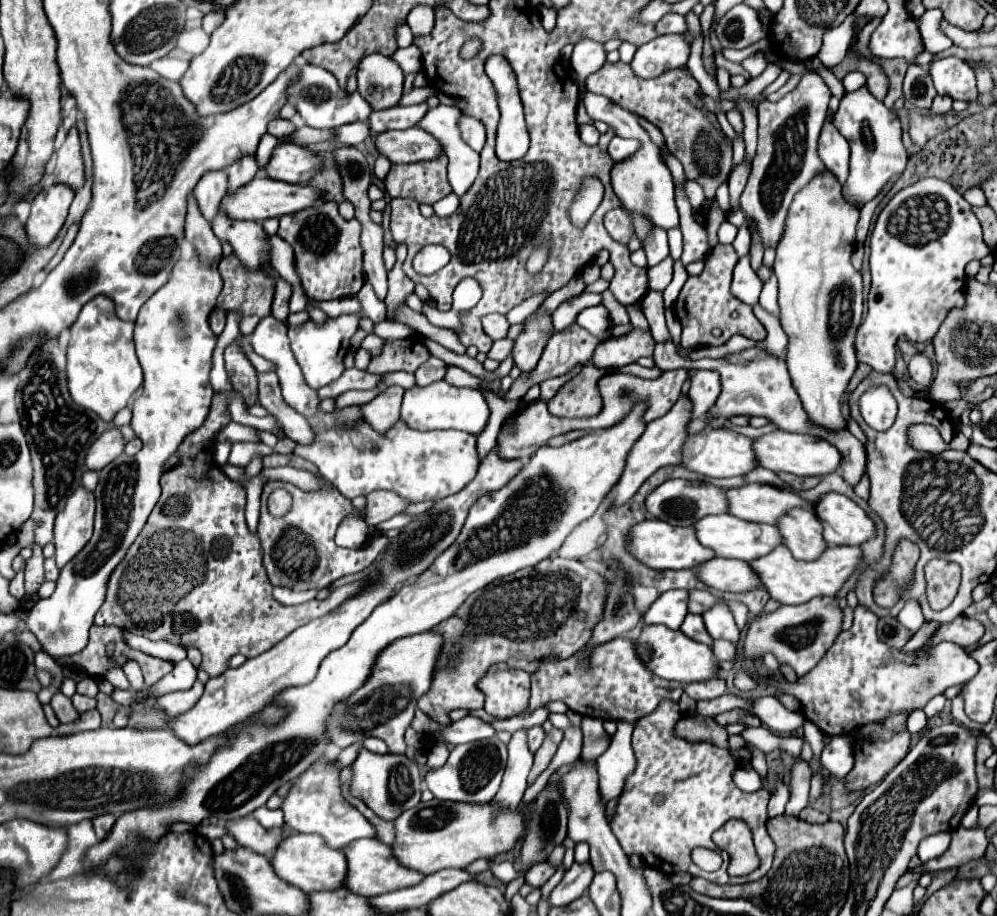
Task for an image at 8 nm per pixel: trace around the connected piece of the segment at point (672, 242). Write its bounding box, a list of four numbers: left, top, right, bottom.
[669,227,683,261]

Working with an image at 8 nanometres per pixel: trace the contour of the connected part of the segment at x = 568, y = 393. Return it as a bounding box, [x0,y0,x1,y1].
[549,365,605,417]

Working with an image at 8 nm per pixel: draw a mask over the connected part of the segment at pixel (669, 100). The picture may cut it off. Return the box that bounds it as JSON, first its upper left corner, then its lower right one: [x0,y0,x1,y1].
[585,63,733,199]

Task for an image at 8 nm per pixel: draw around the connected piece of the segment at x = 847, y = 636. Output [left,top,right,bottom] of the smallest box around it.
[763,607,979,737]

